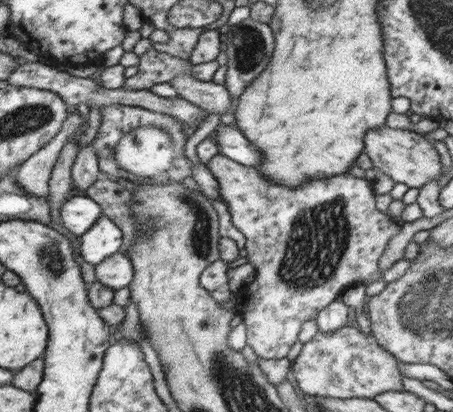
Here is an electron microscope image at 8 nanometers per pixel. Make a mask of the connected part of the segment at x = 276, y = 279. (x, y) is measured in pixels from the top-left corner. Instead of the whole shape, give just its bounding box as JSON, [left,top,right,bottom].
[206,152,399,359]

